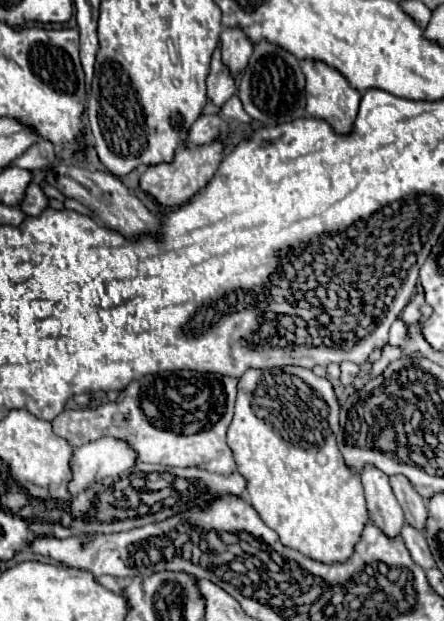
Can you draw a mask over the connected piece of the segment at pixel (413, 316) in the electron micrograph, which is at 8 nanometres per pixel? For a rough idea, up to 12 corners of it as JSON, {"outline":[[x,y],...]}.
{"outline":[[423,293],[403,309],[401,319],[407,327],[415,325],[421,317],[419,307],[425,303]]}

